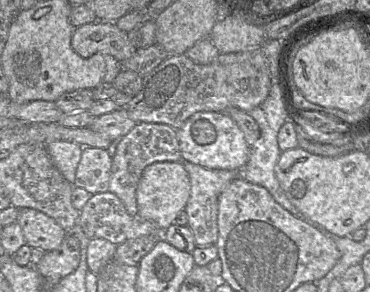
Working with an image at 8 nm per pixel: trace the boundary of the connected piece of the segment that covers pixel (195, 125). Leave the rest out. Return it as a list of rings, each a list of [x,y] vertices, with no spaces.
[[[200,111],[175,130],[183,160],[208,169],[225,170],[242,170],[248,162],[249,146],[244,134],[227,113]]]

